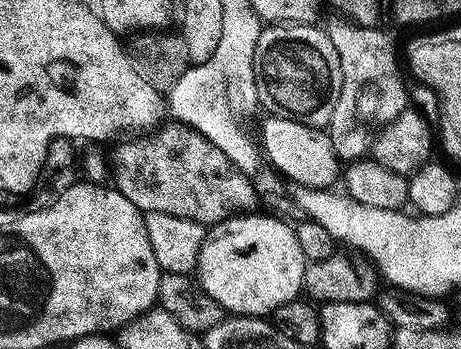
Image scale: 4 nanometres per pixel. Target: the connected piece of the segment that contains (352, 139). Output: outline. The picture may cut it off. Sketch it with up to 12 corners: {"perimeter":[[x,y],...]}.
{"perimeter":[[328,25],[342,72],[330,148],[367,156],[408,108],[389,35]]}

